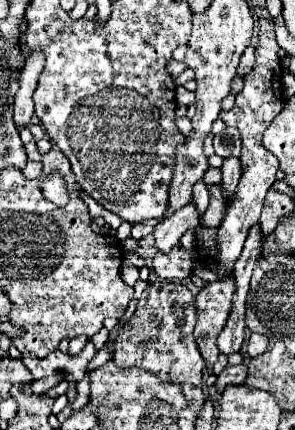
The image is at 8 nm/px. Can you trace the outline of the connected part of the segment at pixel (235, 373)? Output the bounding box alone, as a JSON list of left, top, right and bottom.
[215,366,247,393]

